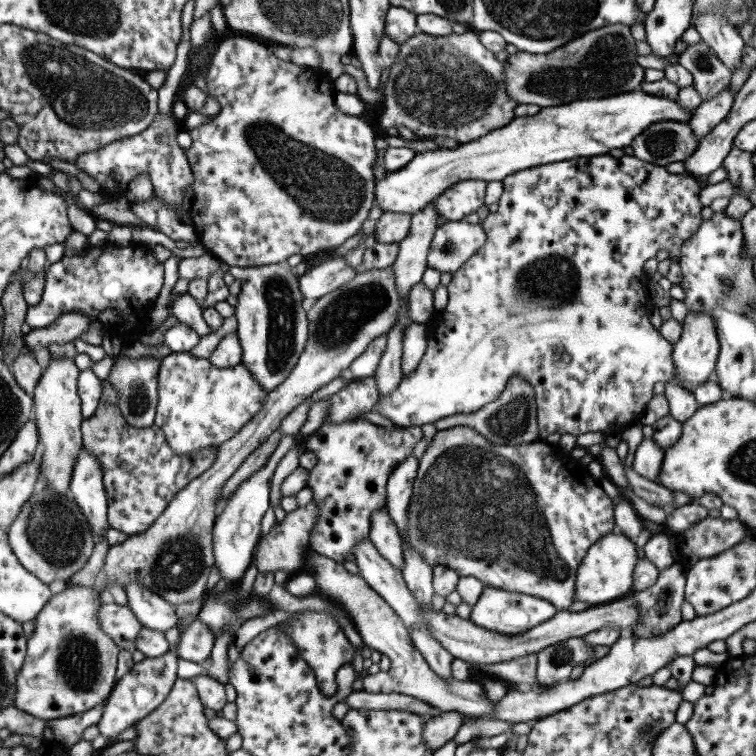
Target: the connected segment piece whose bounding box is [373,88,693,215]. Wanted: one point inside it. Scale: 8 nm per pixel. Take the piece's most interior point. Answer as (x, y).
(591, 127)

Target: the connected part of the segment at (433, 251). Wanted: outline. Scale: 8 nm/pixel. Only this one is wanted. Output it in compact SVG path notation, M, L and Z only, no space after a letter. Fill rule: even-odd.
M462 219L445 221L443 224L437 225L427 252L426 266L434 268L440 273L454 273L461 267L461 264L465 263L477 251L477 248L484 244L484 232L485 230L479 223L469 224Z

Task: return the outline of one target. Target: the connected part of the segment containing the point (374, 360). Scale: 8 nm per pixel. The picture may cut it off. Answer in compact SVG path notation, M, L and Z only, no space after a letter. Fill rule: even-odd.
M385 335L378 336L369 342L367 348L355 357L355 360L339 372L339 377L351 381L372 377L387 344Z

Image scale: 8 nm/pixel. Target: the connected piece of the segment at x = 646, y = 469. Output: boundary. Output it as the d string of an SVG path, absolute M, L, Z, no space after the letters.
M643 439L633 454L634 458L630 468L638 476L659 483L663 456L664 450L658 448L655 442L650 439Z

